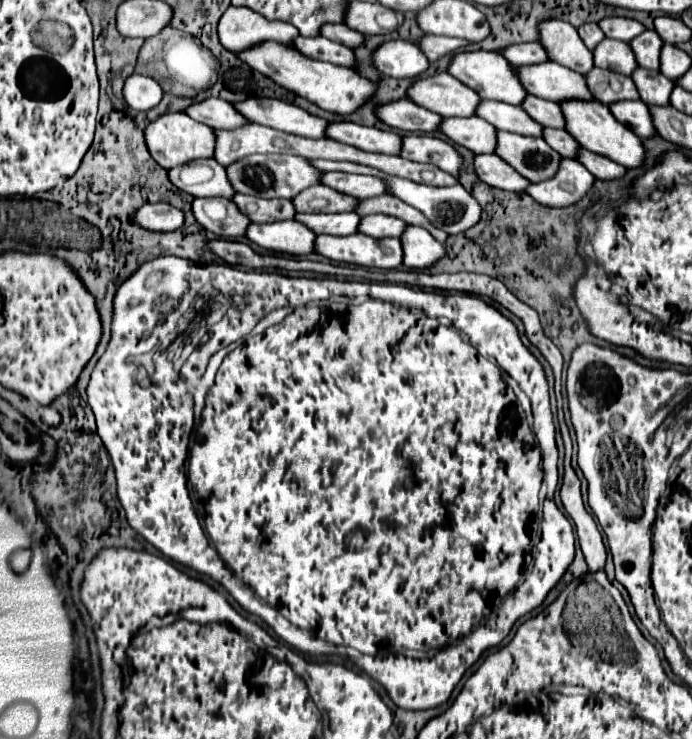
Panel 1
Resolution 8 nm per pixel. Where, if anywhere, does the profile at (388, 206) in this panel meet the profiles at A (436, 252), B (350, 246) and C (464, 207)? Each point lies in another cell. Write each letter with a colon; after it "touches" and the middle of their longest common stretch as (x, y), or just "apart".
A: touches (427, 231)
B: apart
C: touches (419, 211)

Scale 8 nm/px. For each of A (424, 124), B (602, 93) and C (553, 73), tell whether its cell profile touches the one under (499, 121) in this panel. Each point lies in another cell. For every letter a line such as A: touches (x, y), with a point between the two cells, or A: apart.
A: apart
B: apart
C: apart

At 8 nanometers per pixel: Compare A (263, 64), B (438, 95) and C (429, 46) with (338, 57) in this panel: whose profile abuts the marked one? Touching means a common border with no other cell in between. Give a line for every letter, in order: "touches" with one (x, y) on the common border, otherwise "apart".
A: touches (324, 61)
B: apart
C: apart

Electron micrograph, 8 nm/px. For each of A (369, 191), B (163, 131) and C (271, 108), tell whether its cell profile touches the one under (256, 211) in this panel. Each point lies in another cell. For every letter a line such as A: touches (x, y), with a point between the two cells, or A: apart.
A: apart
B: apart
C: apart

